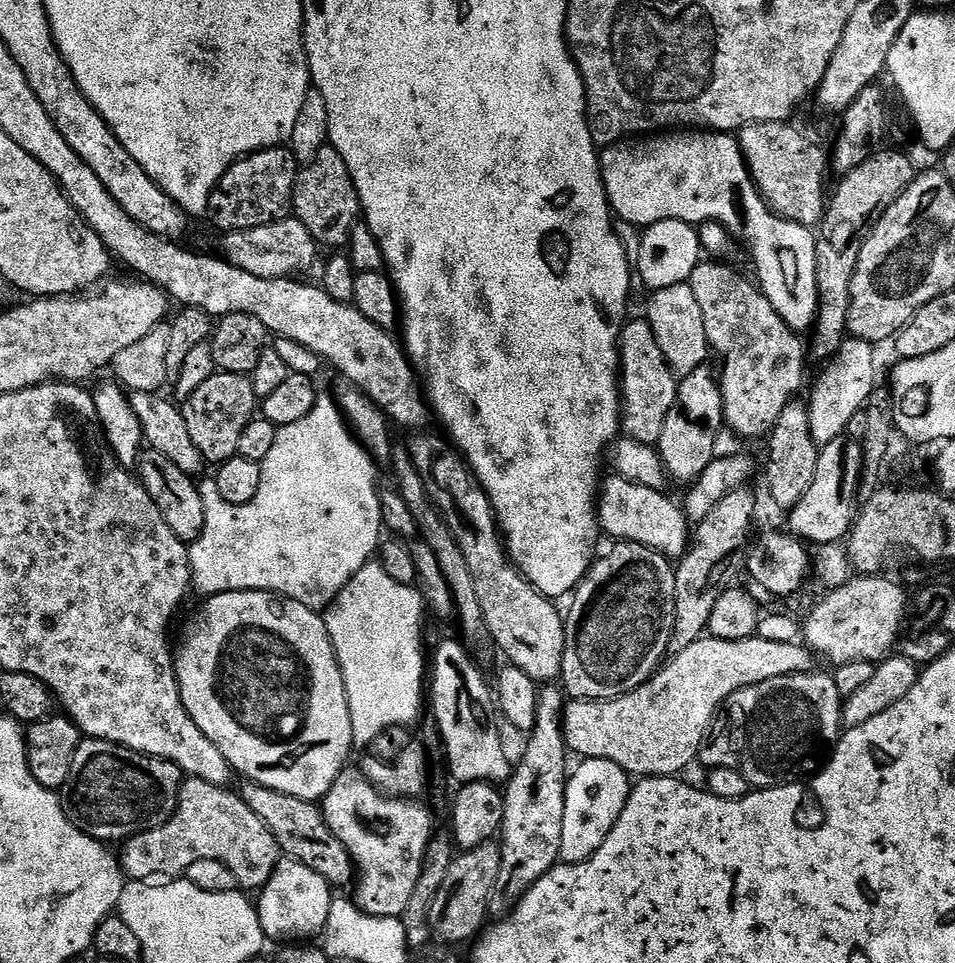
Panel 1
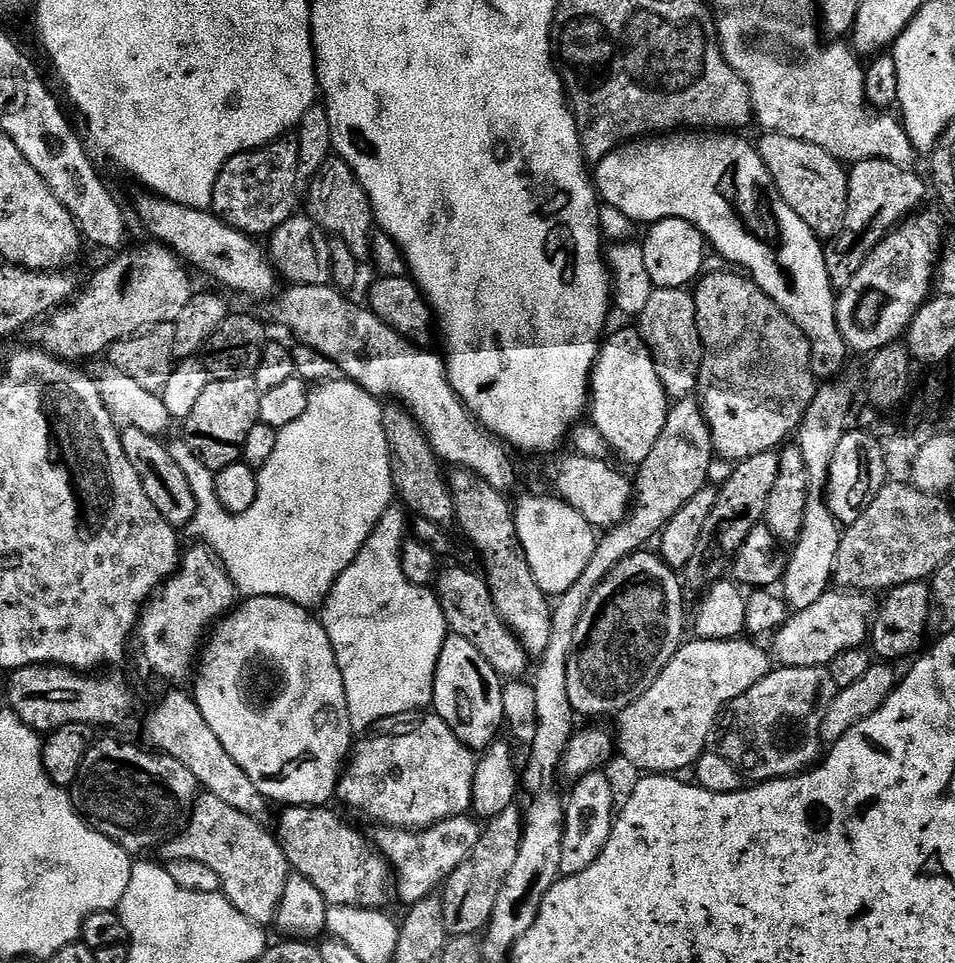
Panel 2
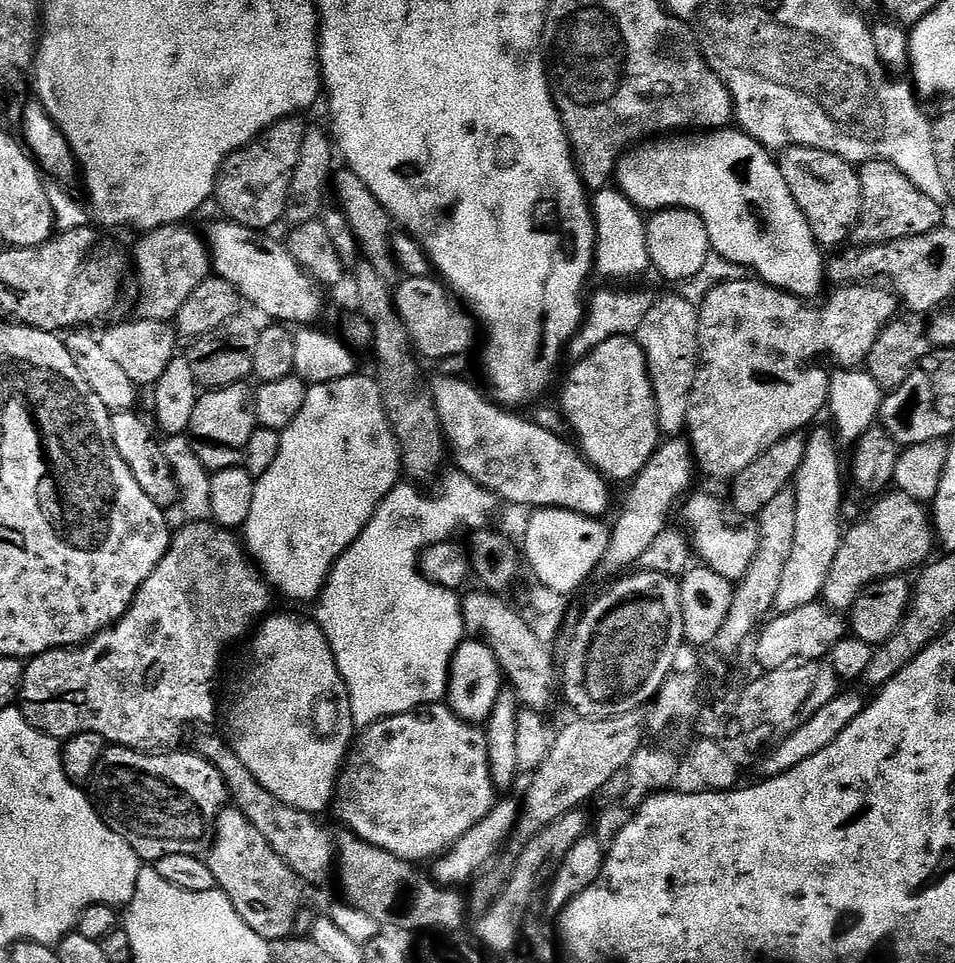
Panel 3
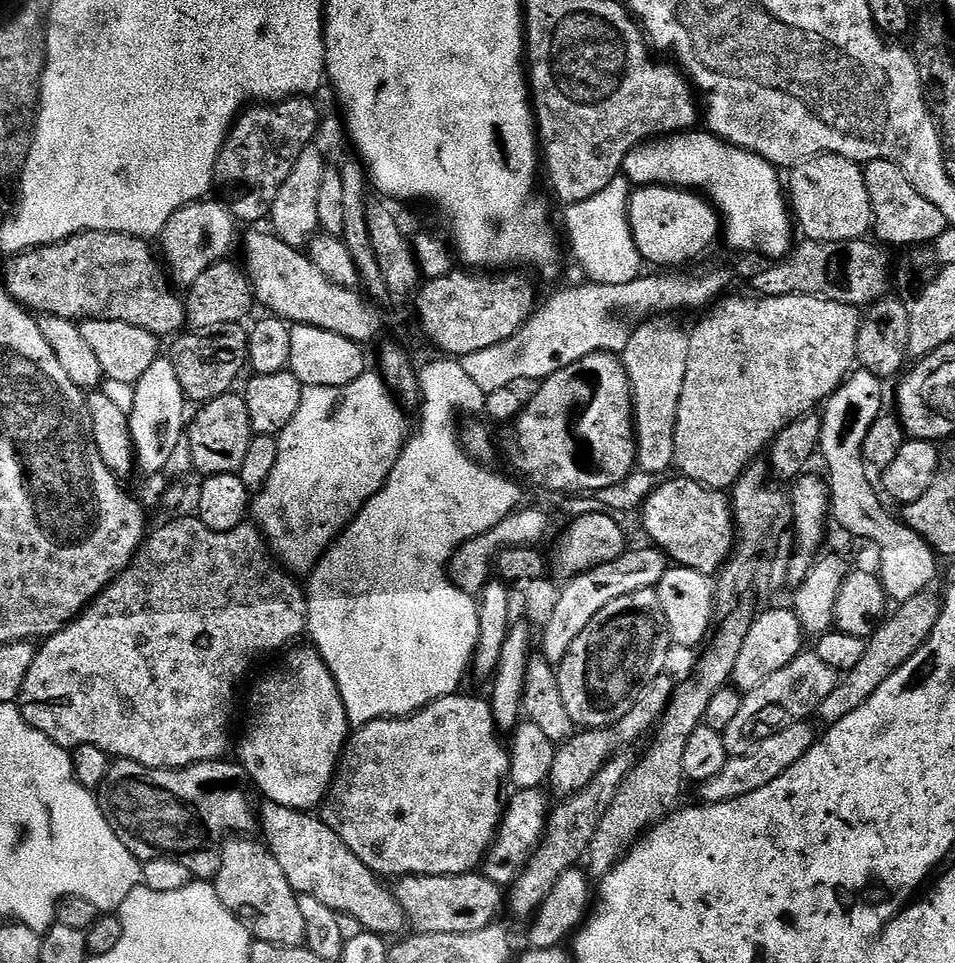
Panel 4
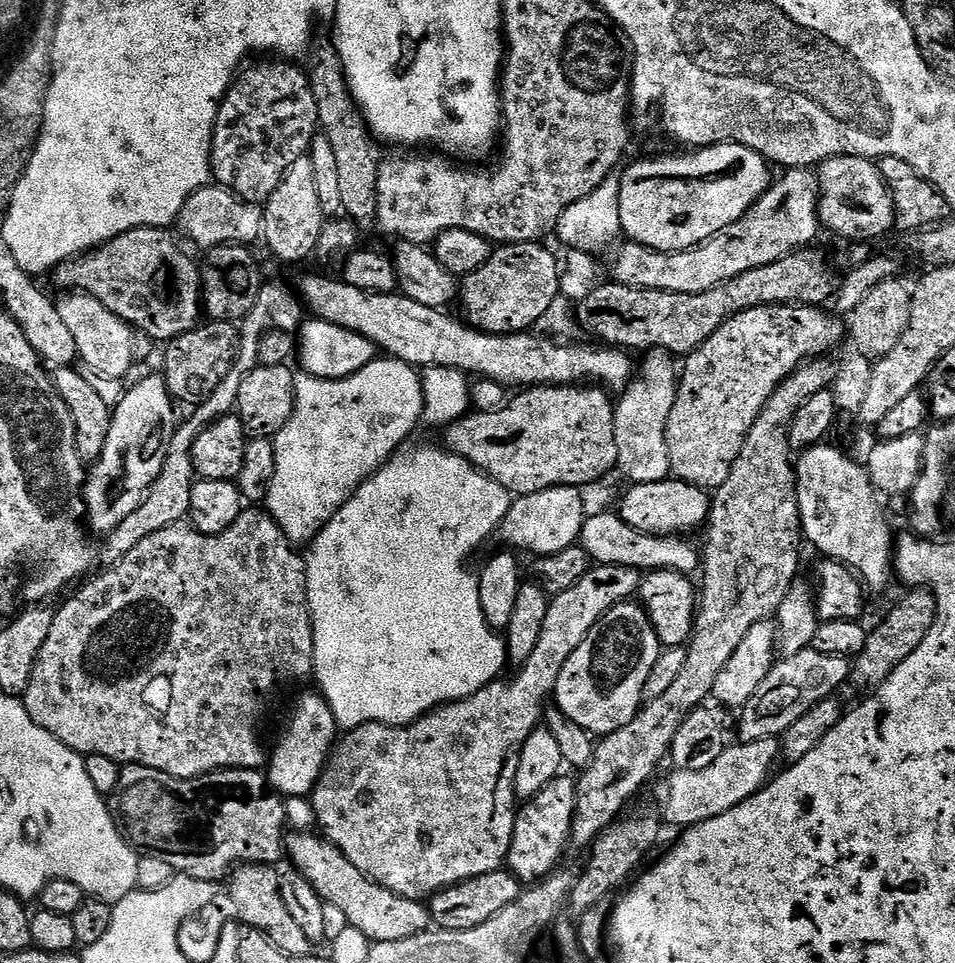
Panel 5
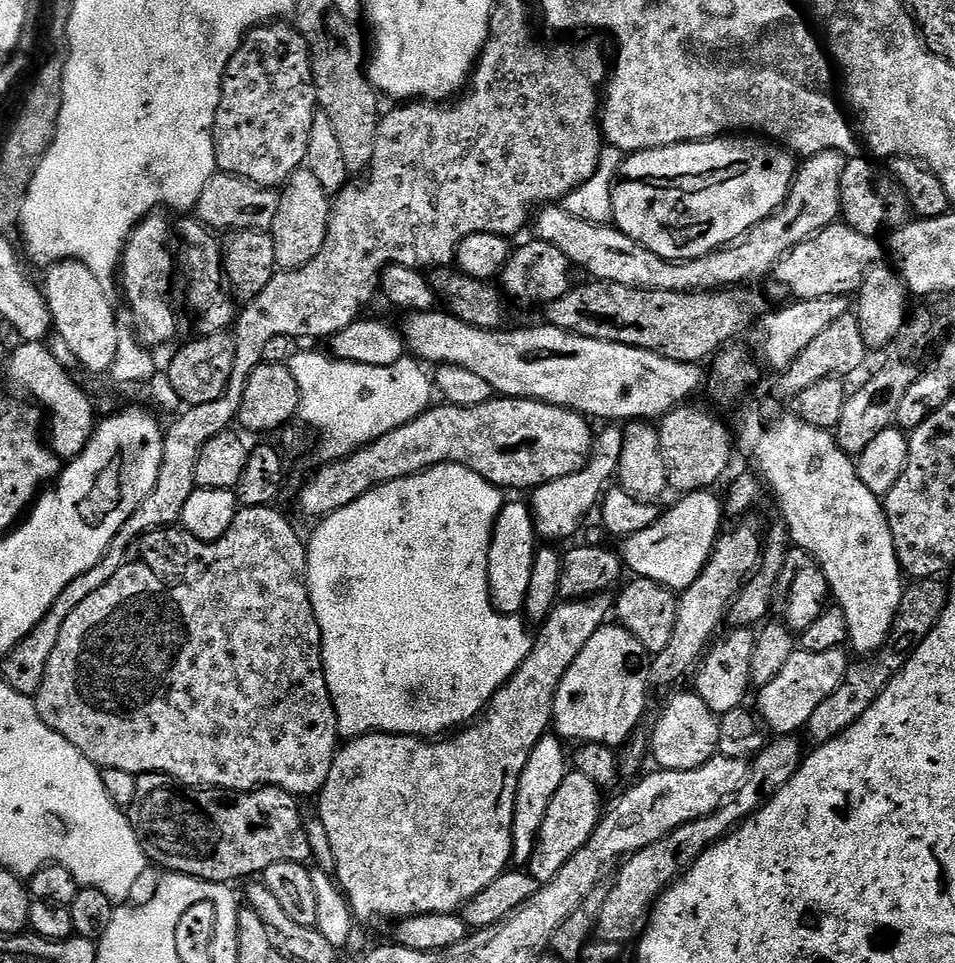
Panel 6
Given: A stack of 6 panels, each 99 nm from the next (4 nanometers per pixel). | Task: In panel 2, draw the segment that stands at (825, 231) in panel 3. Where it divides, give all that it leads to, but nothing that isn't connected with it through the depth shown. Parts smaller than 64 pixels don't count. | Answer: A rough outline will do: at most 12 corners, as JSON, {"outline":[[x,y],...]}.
{"outline":[[769,132],[760,157],[781,198],[817,236],[848,209],[841,161]]}

